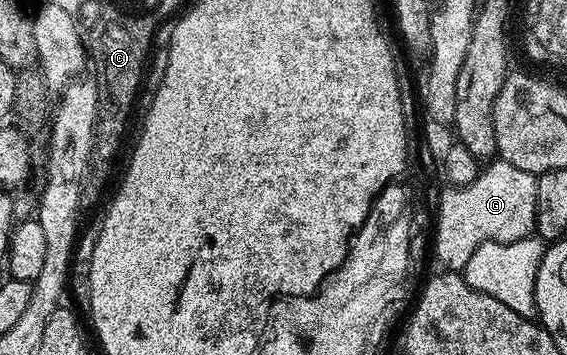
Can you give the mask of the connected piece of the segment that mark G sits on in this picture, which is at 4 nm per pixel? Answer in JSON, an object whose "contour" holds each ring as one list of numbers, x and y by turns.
{"contour":[[503,160,491,161,468,185,447,185,438,200,434,250,452,272,463,271,466,261,484,242,514,243,529,237,536,227,537,175]]}

